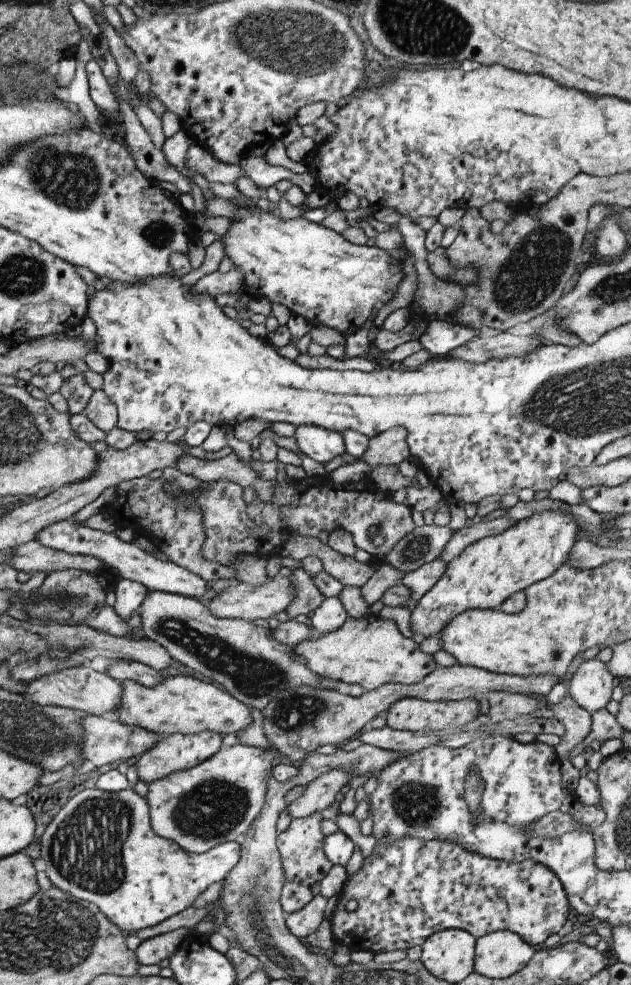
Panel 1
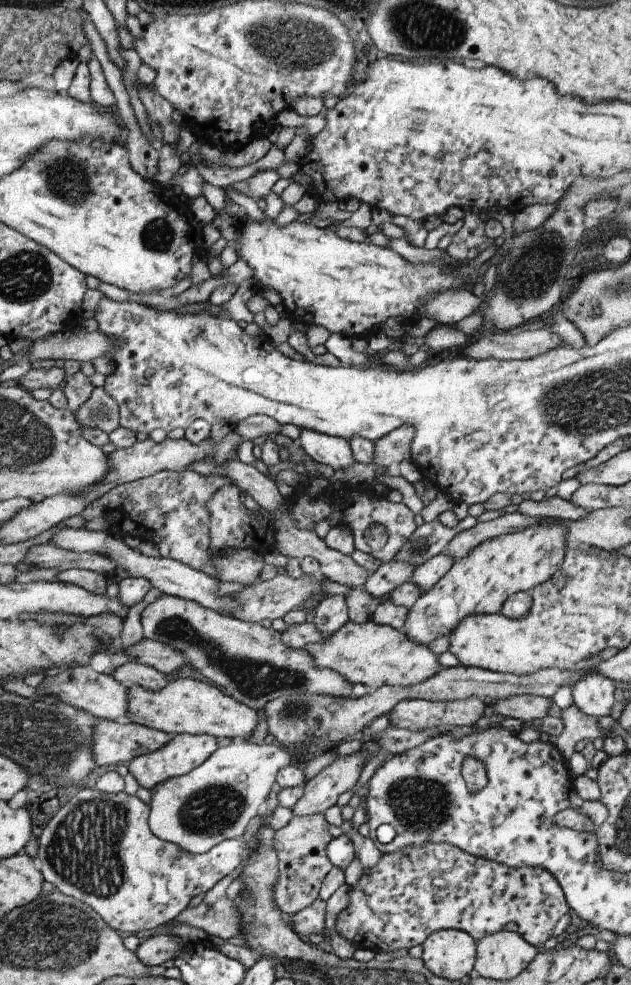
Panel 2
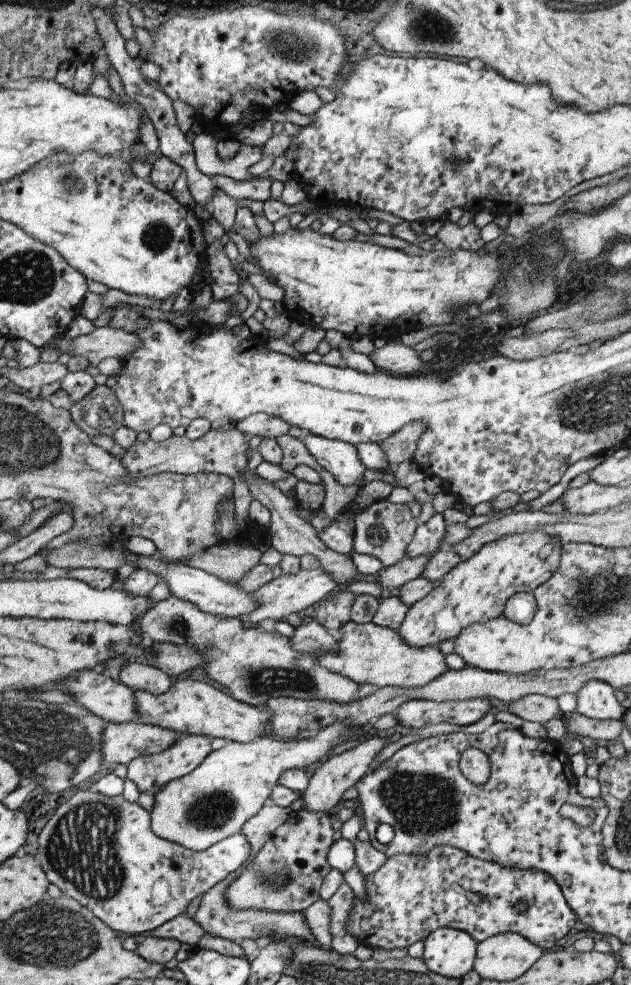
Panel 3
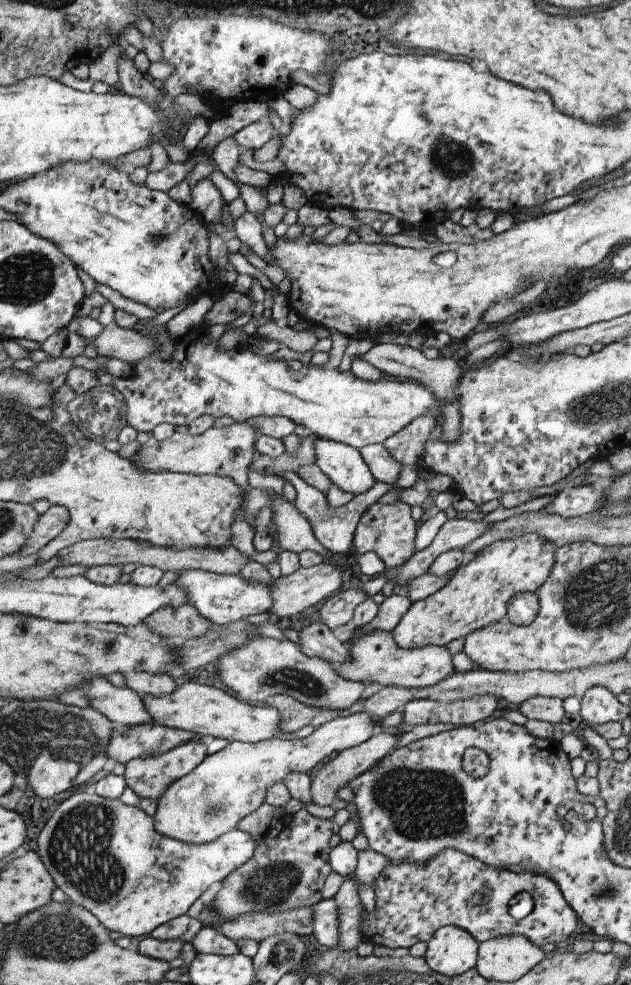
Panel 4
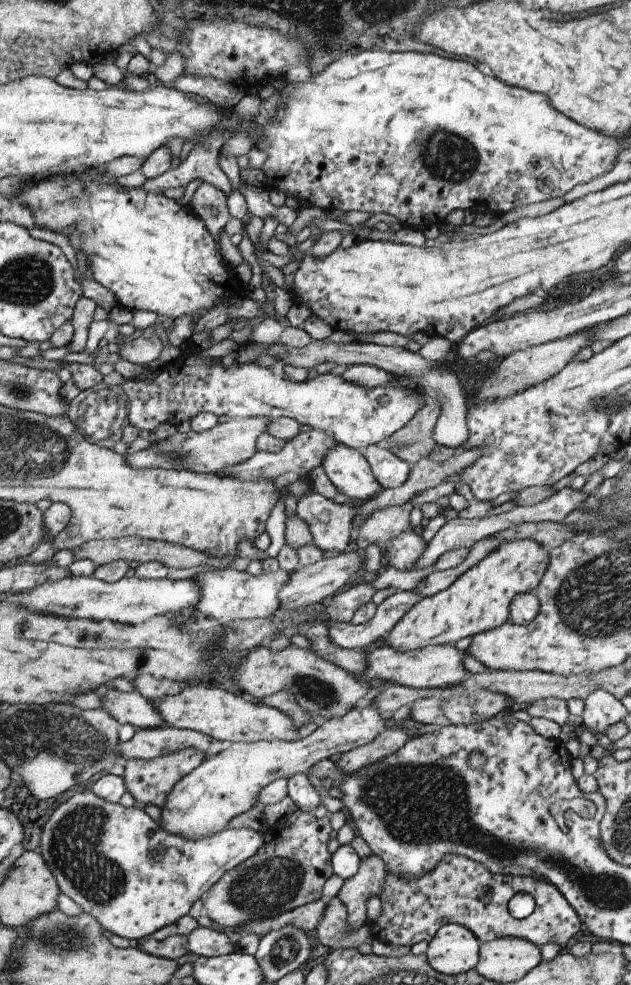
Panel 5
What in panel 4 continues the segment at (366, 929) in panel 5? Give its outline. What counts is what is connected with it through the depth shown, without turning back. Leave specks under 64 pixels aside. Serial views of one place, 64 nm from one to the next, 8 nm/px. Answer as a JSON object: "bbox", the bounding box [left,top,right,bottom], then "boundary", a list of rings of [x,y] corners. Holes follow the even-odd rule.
{"bbox":[313,899,338,948],"boundary":[[[320,899],[313,908],[313,934],[322,946],[338,948],[338,907],[334,899]]]}

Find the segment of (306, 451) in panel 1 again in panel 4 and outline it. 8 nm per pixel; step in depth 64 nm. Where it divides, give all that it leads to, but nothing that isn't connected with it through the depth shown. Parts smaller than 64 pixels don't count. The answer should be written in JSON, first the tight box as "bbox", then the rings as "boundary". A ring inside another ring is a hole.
{"bbox":[314,437,376,496],"boundary":[[[318,437],[314,448],[315,464],[338,488],[355,496],[372,488],[376,480],[356,447]]]}

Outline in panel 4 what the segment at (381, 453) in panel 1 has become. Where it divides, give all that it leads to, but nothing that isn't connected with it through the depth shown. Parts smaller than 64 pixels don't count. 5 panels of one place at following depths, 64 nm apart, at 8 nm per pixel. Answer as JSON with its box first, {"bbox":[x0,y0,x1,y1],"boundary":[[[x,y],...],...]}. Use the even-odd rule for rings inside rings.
{"bbox":[384,413,435,465],"boundary":[[[431,413],[416,417],[408,426],[387,438],[384,448],[402,465],[418,465],[424,452],[424,442],[435,427]]]}

